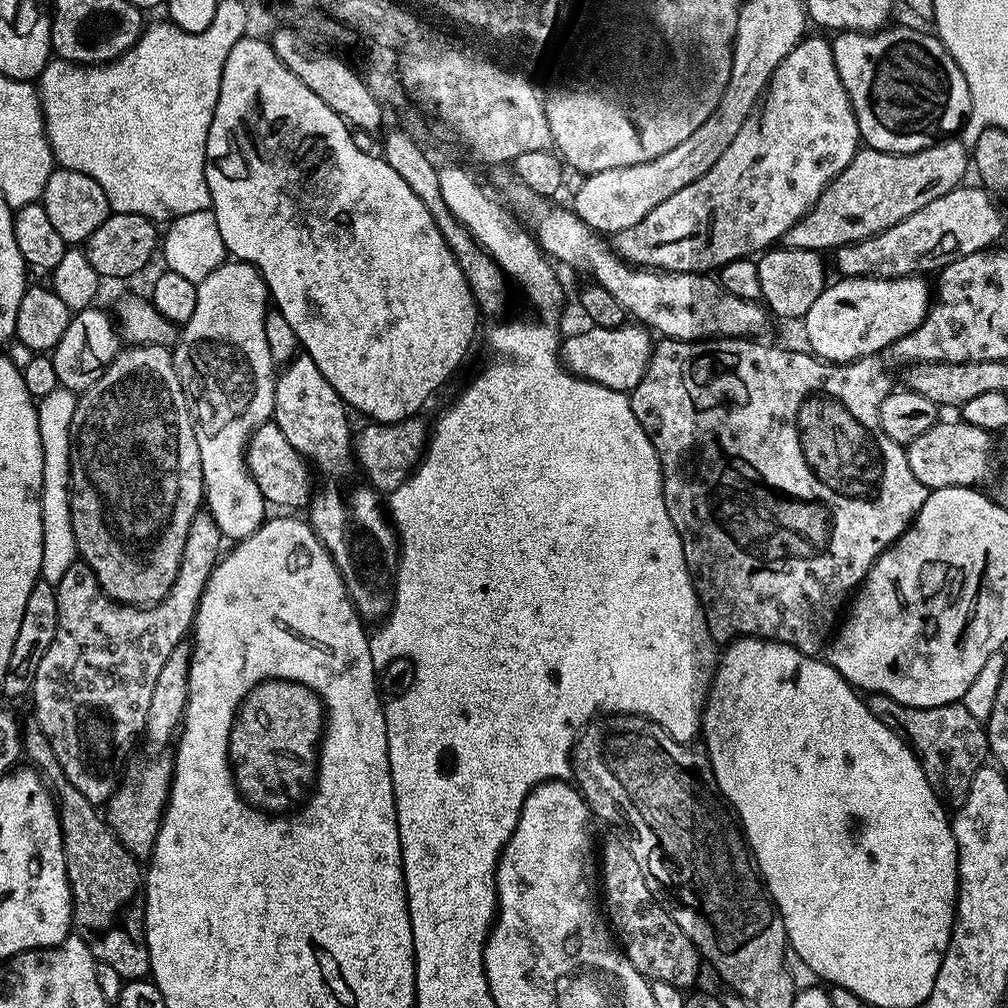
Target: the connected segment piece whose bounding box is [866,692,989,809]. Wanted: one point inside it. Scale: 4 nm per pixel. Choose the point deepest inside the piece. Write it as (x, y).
(951, 742)

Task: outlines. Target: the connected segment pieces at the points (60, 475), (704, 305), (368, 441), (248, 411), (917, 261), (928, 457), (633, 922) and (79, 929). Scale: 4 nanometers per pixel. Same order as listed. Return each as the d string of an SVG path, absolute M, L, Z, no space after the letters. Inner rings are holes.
M43 428L40 432L42 438L42 566L40 575L53 586L70 570L70 566L77 563L78 553L74 542L74 522L70 522L70 498L68 497L68 483L70 482L70 428Z
M512 178L512 181L504 188L504 196L509 200L511 211L519 214L522 212L528 216L532 227L530 232L540 251L545 256L551 258L557 265L565 264L568 268L577 268L580 272L589 272L591 279L600 284L618 302L622 302L625 313L633 321L639 322L643 327L659 334L669 340L706 340L709 338L756 338L761 334L760 331L767 326L770 321L769 313L763 303L755 300L743 300L730 290L721 286L719 279L715 275L703 272L658 272L655 268L642 268L633 266L627 260L621 258L616 253L615 248L601 233L592 228L586 222L582 222L571 207L559 208L547 196L539 196L530 186L526 186L520 179Z
M420 418L403 420L397 424L365 423L361 432L354 436L354 460L360 463L362 471L368 475L367 483L381 494L393 492L398 485L407 480L416 471L420 463L430 435L429 429L424 429Z
M235 258L206 274L206 278L196 288L194 314L179 329L175 345L171 349L172 361L182 390L188 397L188 407L192 409L192 419L196 425L206 511L225 541L239 542L257 532L266 519L264 495L258 482L254 482L248 472L246 445L263 424L273 419L276 376L270 358L270 346L266 346L264 329L264 319L270 311L270 297L260 271L252 264L245 264Z
M961 186L950 190L950 194L942 194L942 198L934 198L930 206L922 206L922 210L910 214L910 218L902 218L902 222L890 226L890 230L835 249L839 275L877 276L889 280L935 273L958 258L966 258L966 254L991 249L995 245L992 243L1004 232L1004 216L987 188L968 187Z
M938 422L930 426L926 434L918 434L918 438L906 446L910 470L914 470L914 478L918 478L918 482L925 484L929 490L984 486L987 480L995 481L998 476L996 444L992 440L995 440L993 433L978 426L963 422Z
M627 843L608 844L598 856L598 880L602 885L602 900L606 905L606 919L618 941L624 957L632 963L634 970L641 972L645 980L661 980L685 990L700 976L702 957L686 938L686 934L670 918L668 911L654 899L646 886L646 878L634 862Z
M35 718L25 719L22 724L22 756L31 767L35 768L44 778L55 801L60 814L60 829L64 843L64 857L66 858L66 874L72 895L72 928L75 935L81 936L88 943L88 949L97 961L114 970L118 970L120 979L143 980L150 972L150 954L146 946L144 933L144 881L145 873L138 865L137 857L131 856L123 846L120 839L108 827L107 819L102 815L101 809L78 790L64 777L62 762L58 762L58 754L50 746L46 734L42 734L40 724Z

